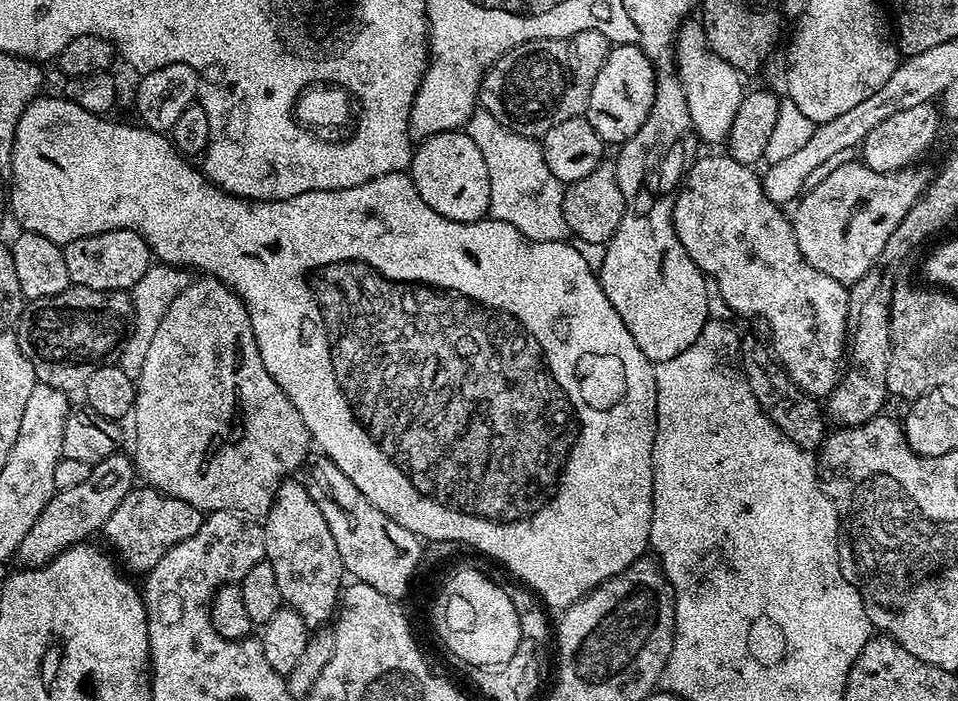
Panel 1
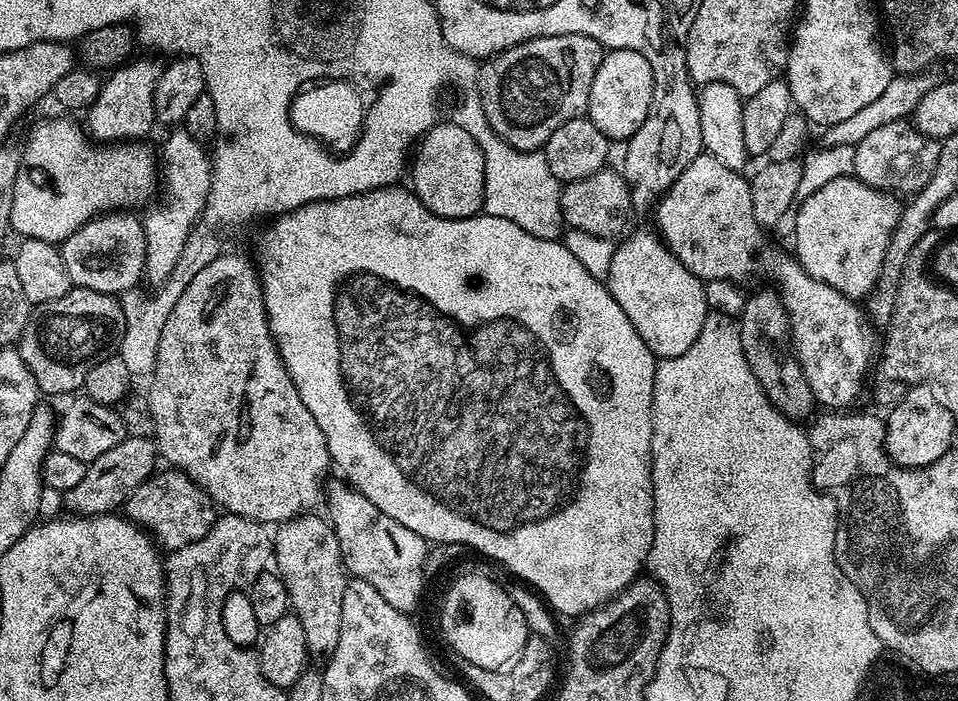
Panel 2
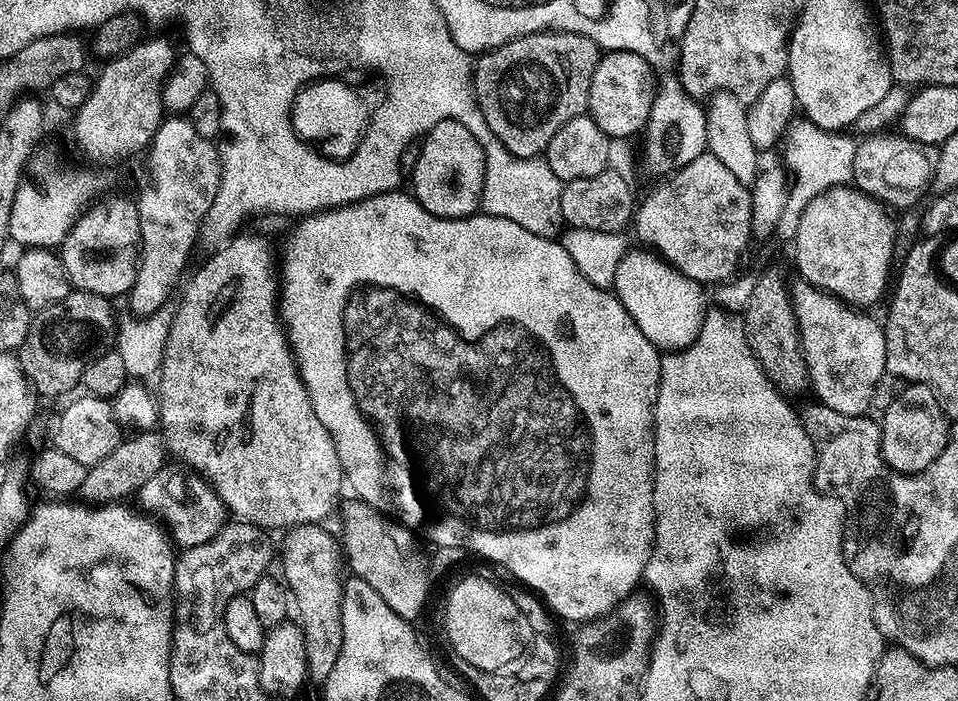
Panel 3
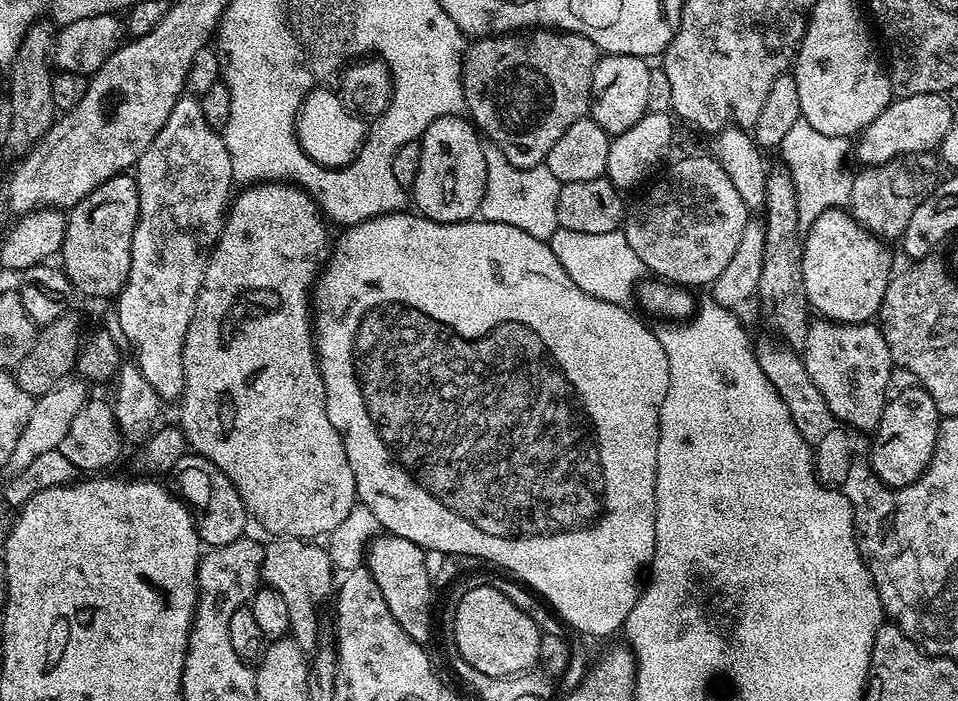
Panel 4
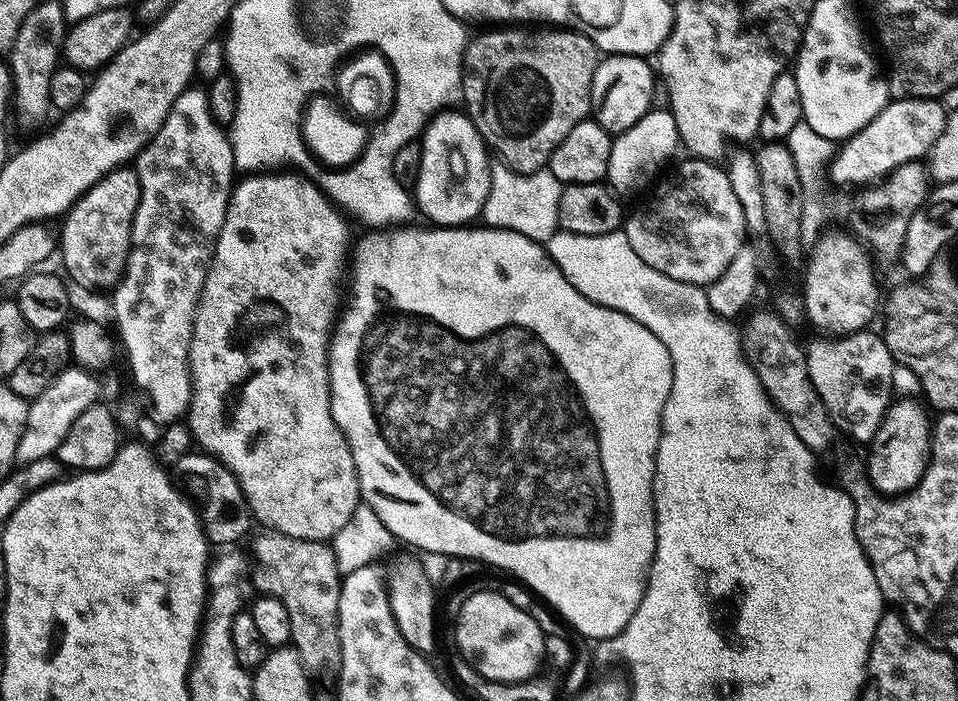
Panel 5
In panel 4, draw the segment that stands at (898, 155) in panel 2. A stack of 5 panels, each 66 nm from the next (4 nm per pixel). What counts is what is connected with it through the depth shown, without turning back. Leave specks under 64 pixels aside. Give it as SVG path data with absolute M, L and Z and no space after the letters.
M889 162L886 164L877 164L875 166L864 166L859 170L860 173L855 173L852 176L852 194L851 194L851 203L850 203L850 211L852 216L860 223L862 227L864 227L867 232L872 233L873 236L879 236L881 240L885 242L893 242L892 240L899 241L901 237L904 235L904 231L906 230L906 226L910 226L910 217L914 215L914 210L918 210L918 206L922 206L922 202L928 197L930 191L930 183L928 184L928 172L924 168L915 168L914 165L908 164L912 162Z

